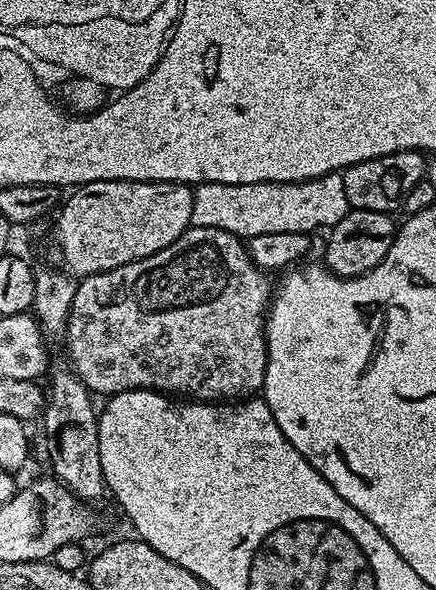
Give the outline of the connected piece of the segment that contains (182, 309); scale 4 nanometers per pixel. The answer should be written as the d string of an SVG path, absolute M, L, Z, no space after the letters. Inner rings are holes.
M197 225L187 229L173 243L169 243L169 247L145 259L137 259L116 269L94 273L78 282L77 295L73 295L73 307L69 311L65 334L67 357L71 360L70 368L83 380L88 391L95 395L98 393L110 395L130 389L156 389L159 393L208 403L227 403L232 399L250 398L262 390L267 366L265 314L273 296L273 285L267 282L267 277L268 274L251 260L246 244L237 235L229 231L221 231L217 227Z

